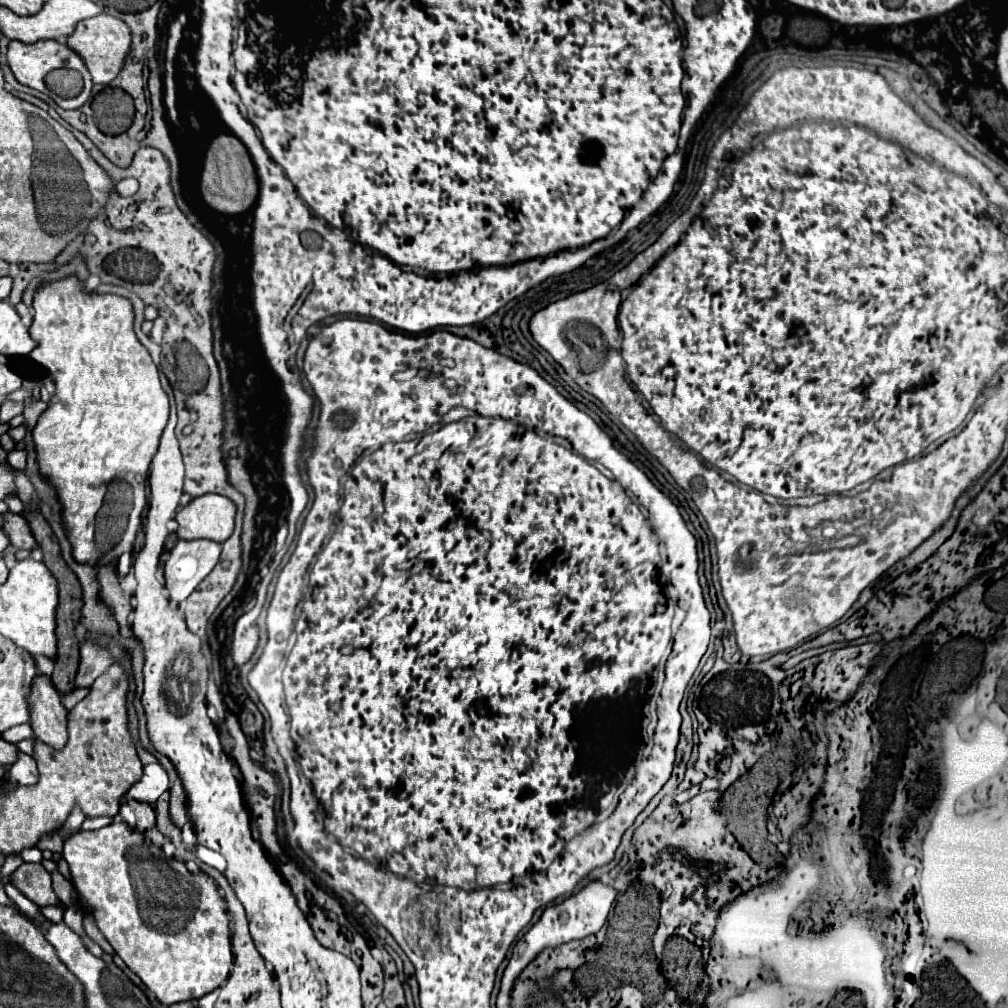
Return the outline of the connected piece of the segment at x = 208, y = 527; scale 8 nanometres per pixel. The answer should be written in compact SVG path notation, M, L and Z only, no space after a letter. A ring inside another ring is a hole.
M206 493L176 513L178 539L210 539L224 543L234 531L236 507L228 497Z

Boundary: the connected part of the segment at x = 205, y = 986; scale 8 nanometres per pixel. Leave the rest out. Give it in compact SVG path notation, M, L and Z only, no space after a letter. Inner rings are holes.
M110 823L102 829L96 829L96 831L78 831L74 833L72 837L68 837L64 841L64 859L66 863L70 865L70 873L72 873L72 879L74 879L74 887L84 903L84 907L88 907L88 913L94 915L96 923L98 923L98 929L104 933L104 937L110 941L110 945L114 947L114 951L122 957L122 961L142 979L142 983L158 997L158 1001L162 1005L172 1005L172 1003L180 1003L180 1001L190 1001L190 999L198 999L210 991L214 991L216 987L220 987L224 983L224 979L228 977L228 971L232 967L232 951L230 951L230 919L226 915L226 909L224 909L224 899L218 895L216 891L216 885L212 883L210 877L206 875L192 875L184 861L178 861L174 857L164 857L162 849L148 843L144 835L138 835L136 831L130 831L128 825L124 823Z

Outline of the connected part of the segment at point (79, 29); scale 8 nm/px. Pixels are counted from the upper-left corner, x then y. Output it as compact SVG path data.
M100 13L96 17L90 17L90 19L84 19L76 25L74 33L68 35L66 39L68 47L74 49L84 65L88 67L90 75L92 75L92 81L94 83L110 83L122 69L122 63L124 63L124 57L128 55L130 51L130 29L126 27L126 23L122 23L120 19L112 17L112 15L106 15L106 13Z

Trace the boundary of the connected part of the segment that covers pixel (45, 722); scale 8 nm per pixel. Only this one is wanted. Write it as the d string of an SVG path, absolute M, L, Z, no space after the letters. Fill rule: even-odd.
M48 675L34 677L28 693L28 709L34 735L56 749L64 747L68 711L60 703L60 693L54 689Z

